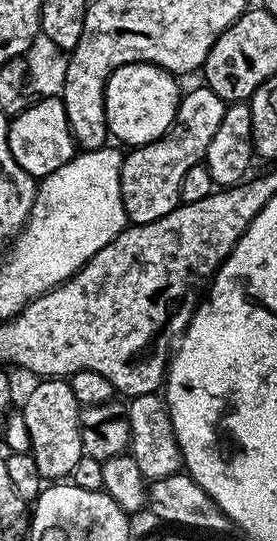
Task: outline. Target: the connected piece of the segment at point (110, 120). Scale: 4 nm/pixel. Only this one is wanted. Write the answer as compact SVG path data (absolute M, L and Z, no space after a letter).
M146 62L119 66L104 89L104 125L109 135L117 138L117 143L125 142L128 148L144 146L162 137L172 126L182 97L181 87L176 87L176 82L167 70Z

